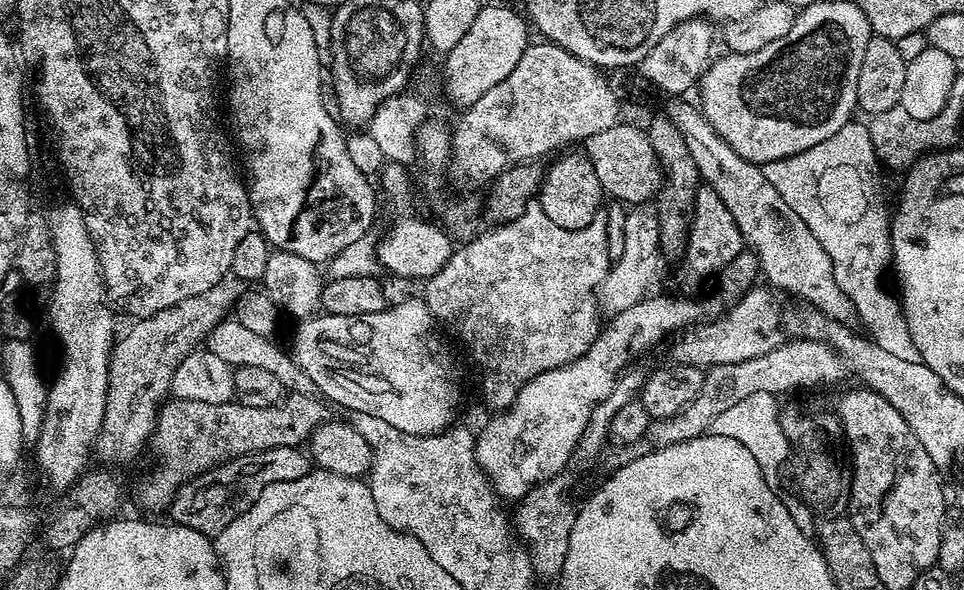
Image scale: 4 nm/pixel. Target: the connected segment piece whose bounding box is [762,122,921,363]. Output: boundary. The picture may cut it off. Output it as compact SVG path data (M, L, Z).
M849 122L842 126L830 138L810 146L790 157L770 161L763 165L766 181L770 182L782 196L783 201L794 210L798 217L806 222L811 234L814 234L823 250L833 262L834 278L853 303L855 319L864 323L863 331L872 341L882 346L887 353L902 358L907 362L920 362L918 346L914 346L914 338L908 329L904 317L904 309L897 293L892 292L884 285L884 271L890 268L892 260L892 230L890 227L890 204L884 201L884 176L880 173L882 161L877 156L871 134L868 133L868 124Z

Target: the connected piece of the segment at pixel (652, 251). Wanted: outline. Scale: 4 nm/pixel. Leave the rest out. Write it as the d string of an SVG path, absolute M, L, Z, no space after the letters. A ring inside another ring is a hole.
M634 208L624 220L622 224L622 252L616 261L611 263L607 274L603 276L600 284L596 285L596 303L601 313L613 316L620 313L624 309L644 298L647 293L647 286L650 276L655 272L656 260L660 258L660 222L659 217L653 211L646 208Z

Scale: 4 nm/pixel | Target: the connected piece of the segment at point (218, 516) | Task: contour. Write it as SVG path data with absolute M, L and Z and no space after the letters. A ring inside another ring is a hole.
M278 446L261 452L247 452L244 456L217 464L201 476L188 480L177 490L170 505L171 519L177 524L198 530L203 536L215 537L217 532L239 518L268 484L297 480L310 471L309 457L300 451L299 447Z

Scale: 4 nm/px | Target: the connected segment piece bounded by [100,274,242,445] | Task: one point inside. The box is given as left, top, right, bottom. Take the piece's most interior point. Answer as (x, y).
(140, 370)

